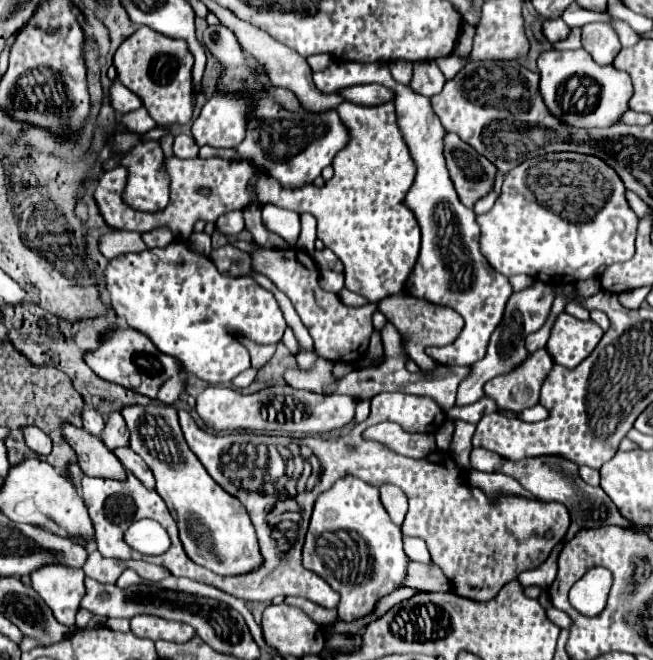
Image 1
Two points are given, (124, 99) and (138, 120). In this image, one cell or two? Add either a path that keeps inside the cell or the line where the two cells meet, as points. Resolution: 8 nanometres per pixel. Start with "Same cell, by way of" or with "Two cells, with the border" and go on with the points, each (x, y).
Two cells, with the border (122, 115), (132, 113), (133, 111), (136, 111), (137, 109), (140, 109), (143, 106)

